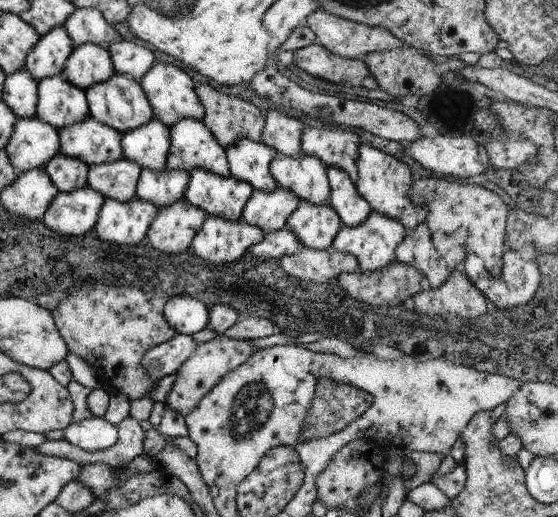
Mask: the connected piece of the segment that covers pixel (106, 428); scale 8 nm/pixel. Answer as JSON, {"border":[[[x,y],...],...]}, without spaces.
{"border":[[[92,418],[72,423],[64,430],[66,441],[84,451],[100,451],[108,449],[117,442],[119,436],[115,424],[110,424],[104,418]]]}

